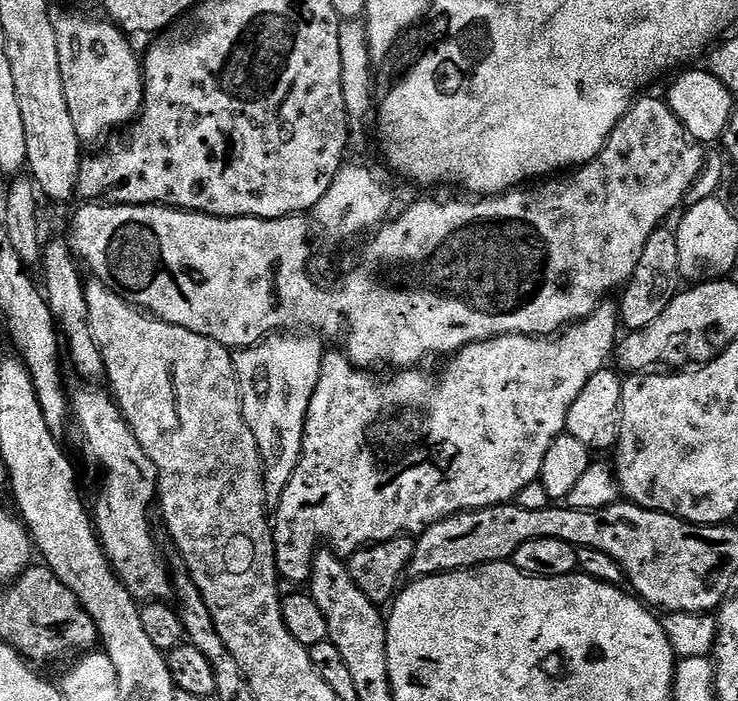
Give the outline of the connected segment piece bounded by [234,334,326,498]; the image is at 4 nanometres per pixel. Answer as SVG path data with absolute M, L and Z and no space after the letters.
M273 334L260 341L259 344L253 346L253 348L242 348L235 353L234 356L234 370L236 371L236 377L240 383L240 394L244 398L244 417L246 422L250 426L250 430L254 430L254 438L258 442L258 450L260 451L260 457L264 460L264 489L268 491L269 497L278 498L286 490L286 486L290 482L290 478L294 474L294 470L298 466L300 461L300 455L302 454L302 442L304 441L304 423L306 422L306 414L308 413L308 407L310 406L310 398L314 394L314 390L318 386L320 381L320 363L323 362L326 355L326 349L319 344L319 339L310 338L314 340L294 340L298 338L284 338L279 335Z

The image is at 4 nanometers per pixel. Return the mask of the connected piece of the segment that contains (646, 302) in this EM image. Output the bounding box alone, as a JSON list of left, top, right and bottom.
[618,226,682,332]

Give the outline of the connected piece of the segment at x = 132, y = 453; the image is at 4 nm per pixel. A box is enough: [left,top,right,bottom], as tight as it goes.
[70,391,174,602]

